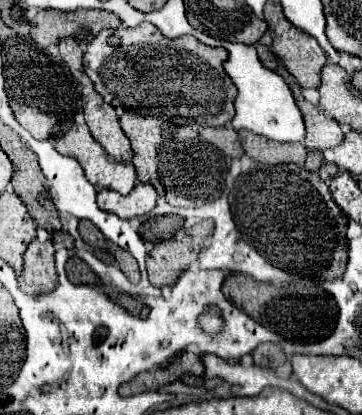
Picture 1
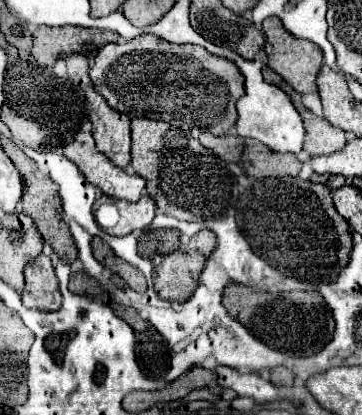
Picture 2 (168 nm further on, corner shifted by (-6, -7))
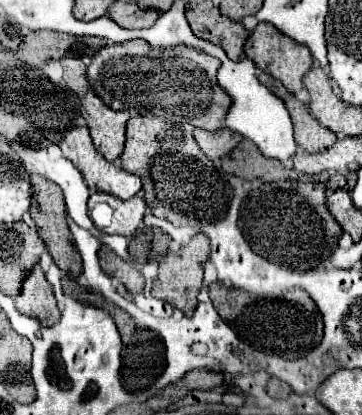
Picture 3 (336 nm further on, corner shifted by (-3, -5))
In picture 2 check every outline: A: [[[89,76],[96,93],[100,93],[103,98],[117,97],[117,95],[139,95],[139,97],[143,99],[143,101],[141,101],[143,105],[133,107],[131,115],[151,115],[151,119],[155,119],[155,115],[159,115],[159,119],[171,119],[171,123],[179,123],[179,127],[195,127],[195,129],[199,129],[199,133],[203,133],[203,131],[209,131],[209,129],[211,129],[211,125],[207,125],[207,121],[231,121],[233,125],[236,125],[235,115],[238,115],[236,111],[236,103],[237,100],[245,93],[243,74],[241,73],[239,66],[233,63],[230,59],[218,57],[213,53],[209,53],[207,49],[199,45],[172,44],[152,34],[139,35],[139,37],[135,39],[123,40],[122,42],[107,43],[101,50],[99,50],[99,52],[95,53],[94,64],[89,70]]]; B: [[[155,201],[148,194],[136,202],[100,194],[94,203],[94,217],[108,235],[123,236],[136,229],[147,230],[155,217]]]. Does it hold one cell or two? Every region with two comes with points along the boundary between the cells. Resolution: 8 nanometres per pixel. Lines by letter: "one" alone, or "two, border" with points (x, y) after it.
A: one
B: one

